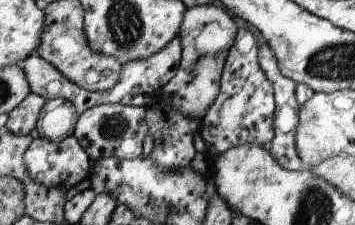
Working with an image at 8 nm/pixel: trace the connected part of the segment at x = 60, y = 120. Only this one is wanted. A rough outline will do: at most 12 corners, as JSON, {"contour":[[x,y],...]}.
{"contour":[[68,99],[42,106],[34,135],[62,141],[79,115]]}

